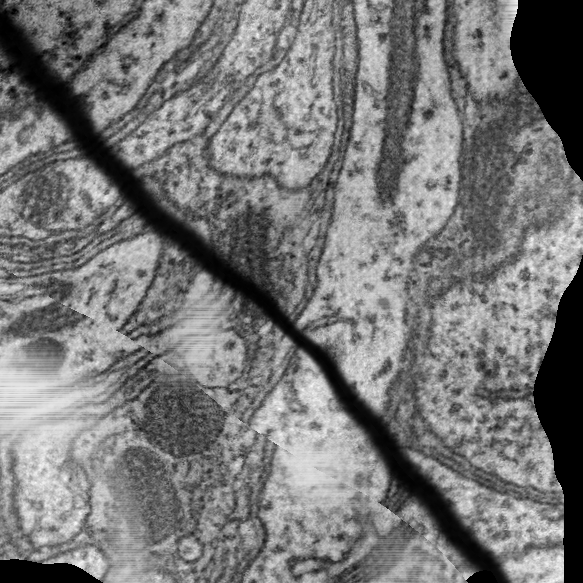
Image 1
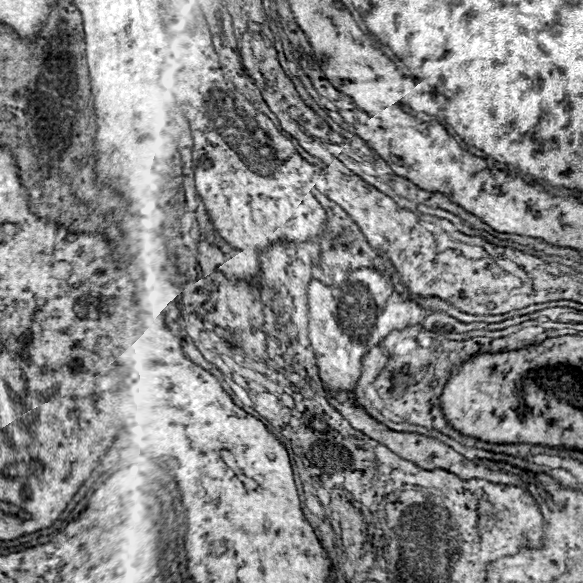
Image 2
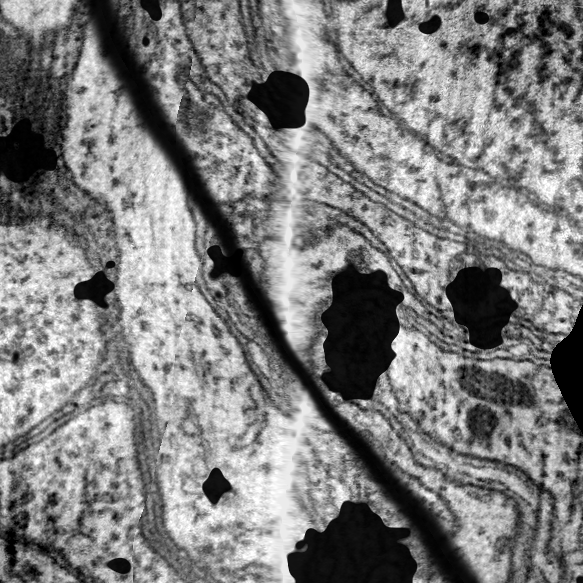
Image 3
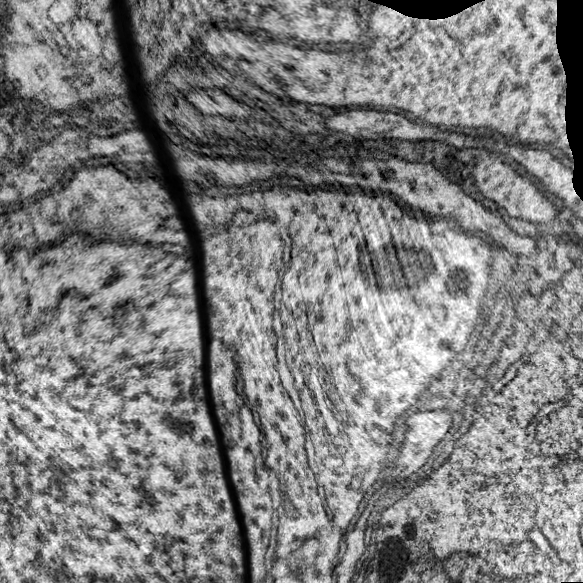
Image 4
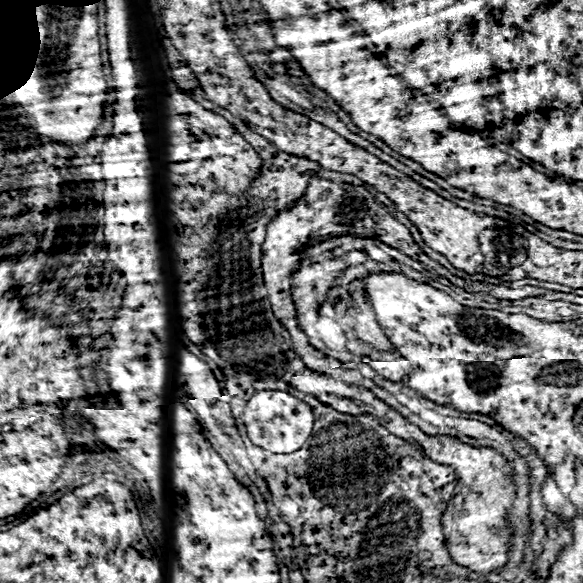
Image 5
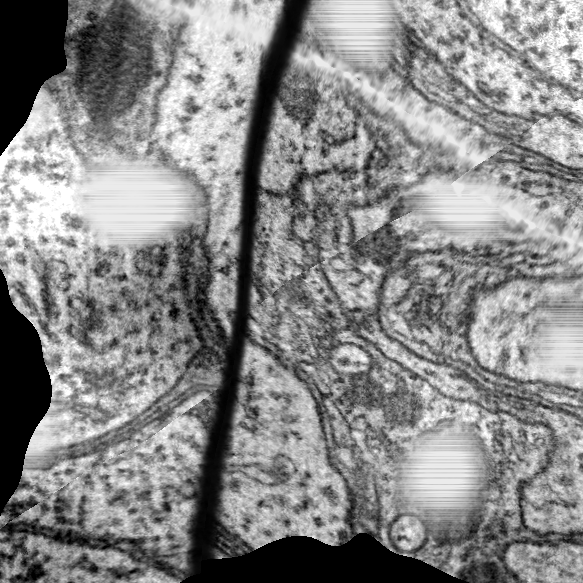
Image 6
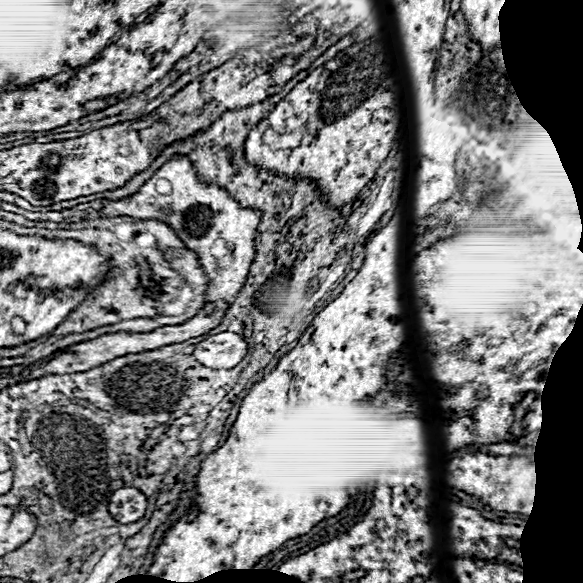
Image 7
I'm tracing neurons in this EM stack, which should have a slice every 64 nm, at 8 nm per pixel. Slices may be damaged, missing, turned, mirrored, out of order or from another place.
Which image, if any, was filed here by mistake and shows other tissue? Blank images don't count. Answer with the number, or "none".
4

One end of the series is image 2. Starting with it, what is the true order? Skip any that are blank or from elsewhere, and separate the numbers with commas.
2, 6, 7, 3, 1, 5

